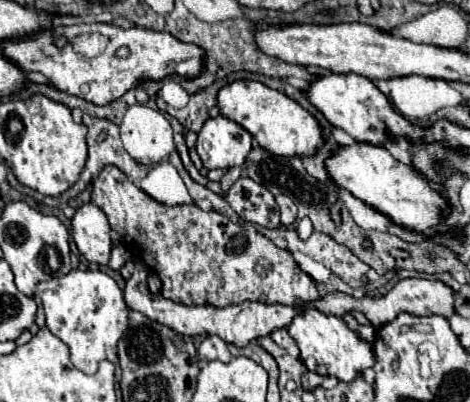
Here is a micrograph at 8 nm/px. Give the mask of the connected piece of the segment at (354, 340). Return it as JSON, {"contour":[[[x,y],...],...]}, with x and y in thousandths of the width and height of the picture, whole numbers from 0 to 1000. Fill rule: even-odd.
{"contour":[[[653,769],[640,789],[623,794],[623,808],[615,808],[615,828],[640,868],[640,898],[649,903],[649,913],[687,938],[704,933],[721,948],[743,953],[764,938],[781,913],[798,908],[794,853],[768,843],[760,823],[743,818],[734,799],[713,784],[691,784],[674,769]]]}

